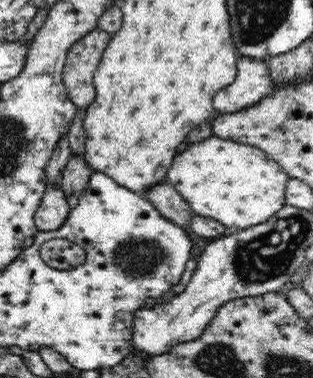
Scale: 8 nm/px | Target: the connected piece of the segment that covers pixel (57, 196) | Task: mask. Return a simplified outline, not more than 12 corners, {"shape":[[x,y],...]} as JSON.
{"shape":[[46,188],[34,221],[57,230],[69,216],[62,188]]}

